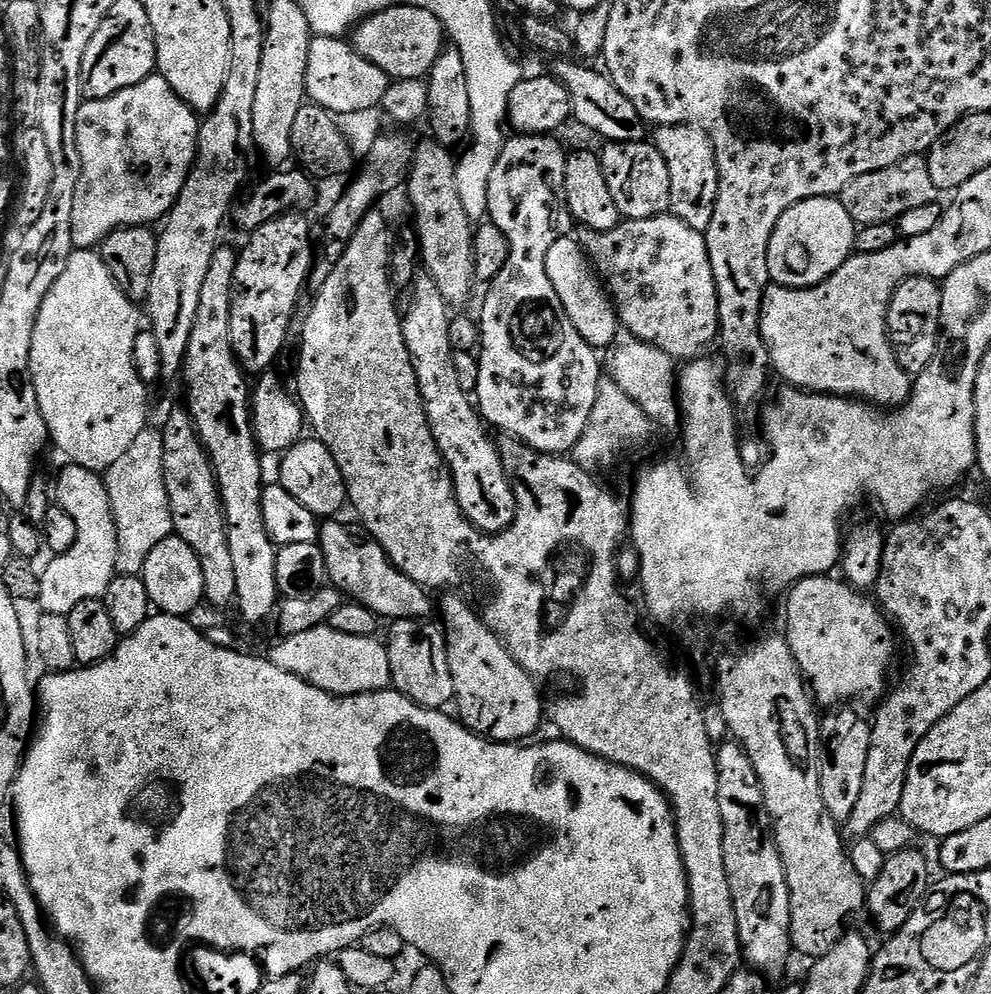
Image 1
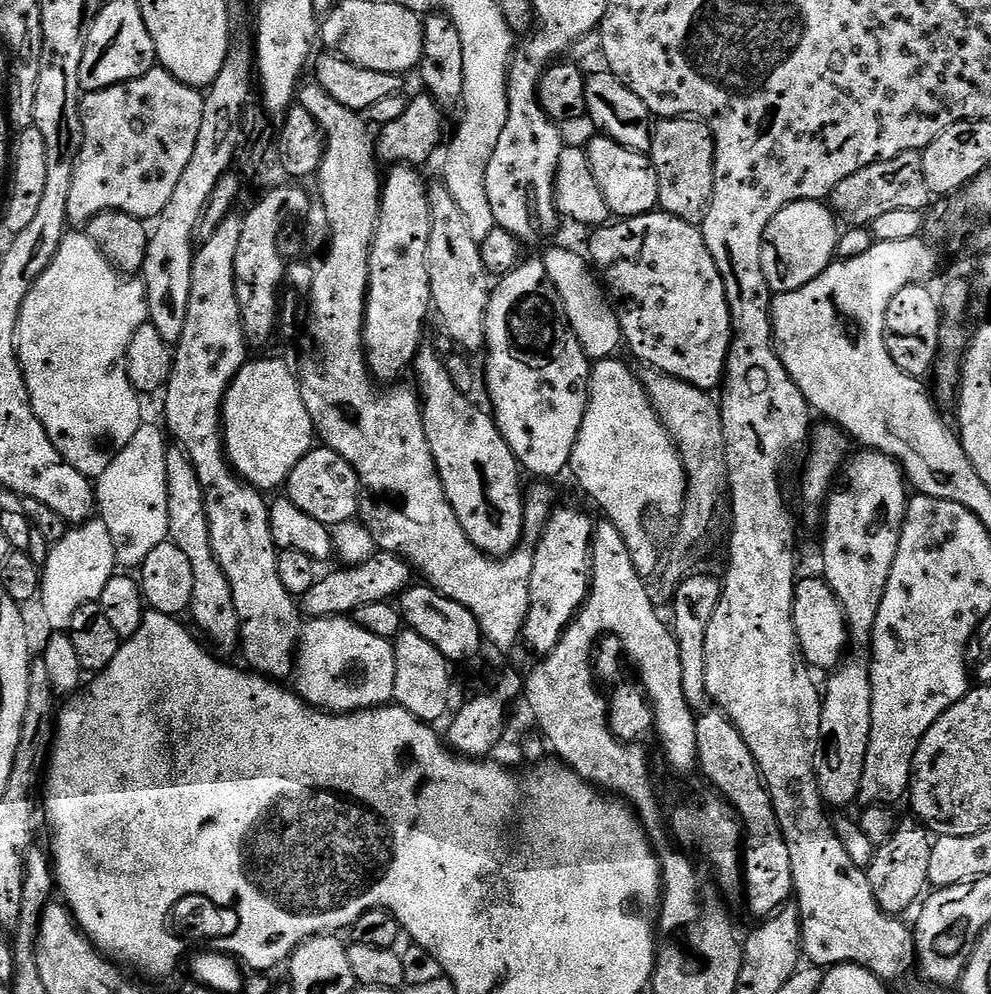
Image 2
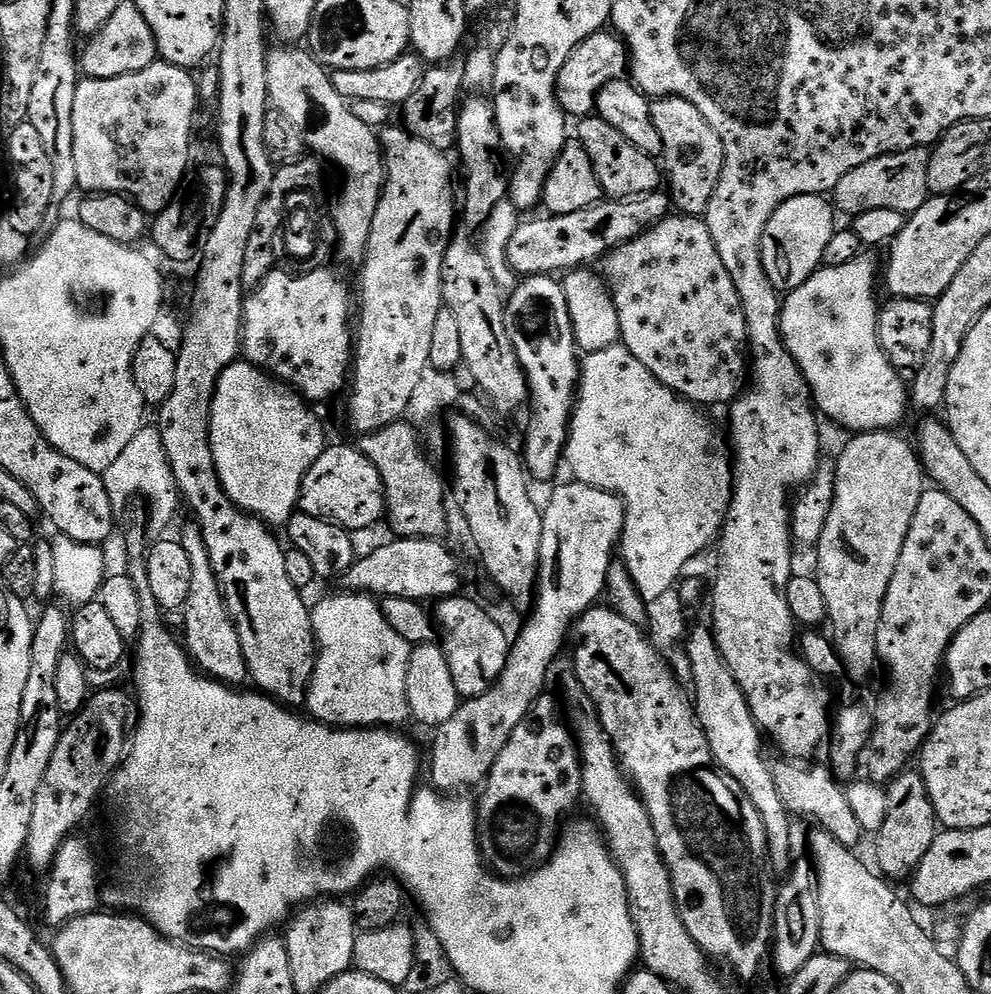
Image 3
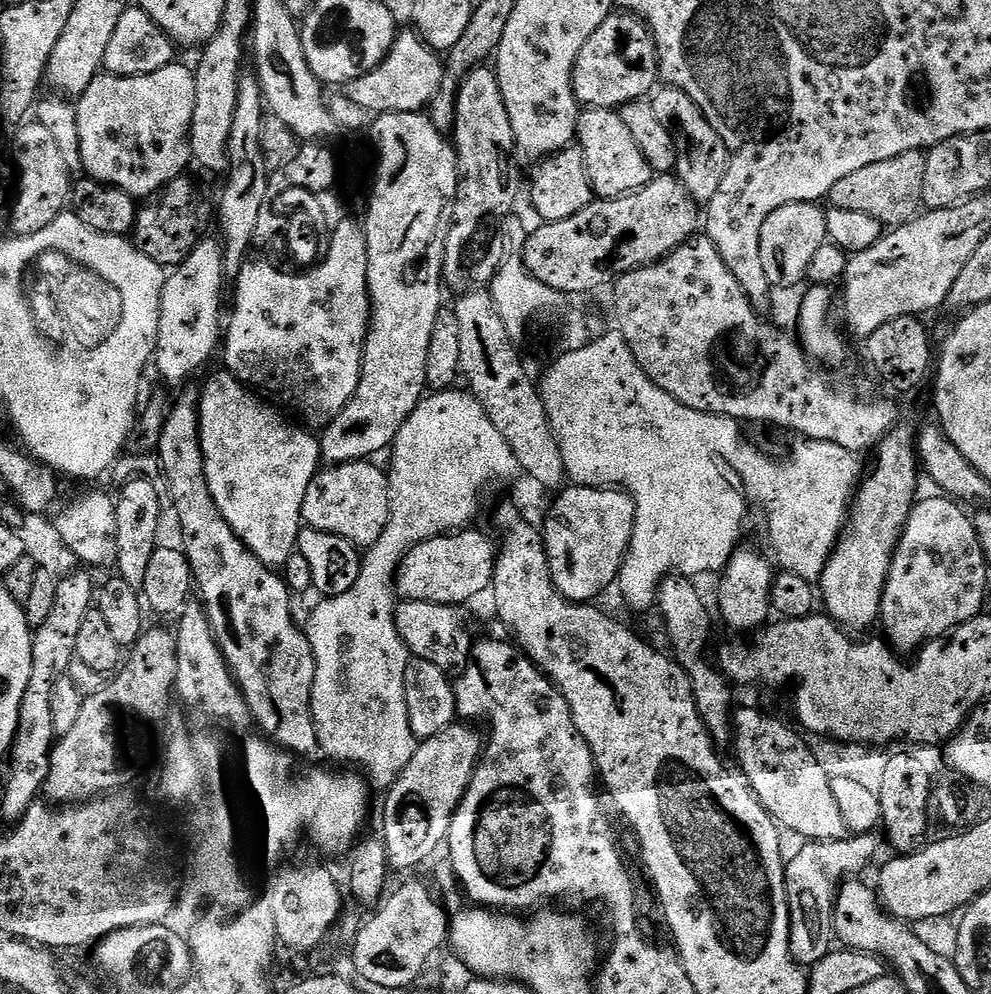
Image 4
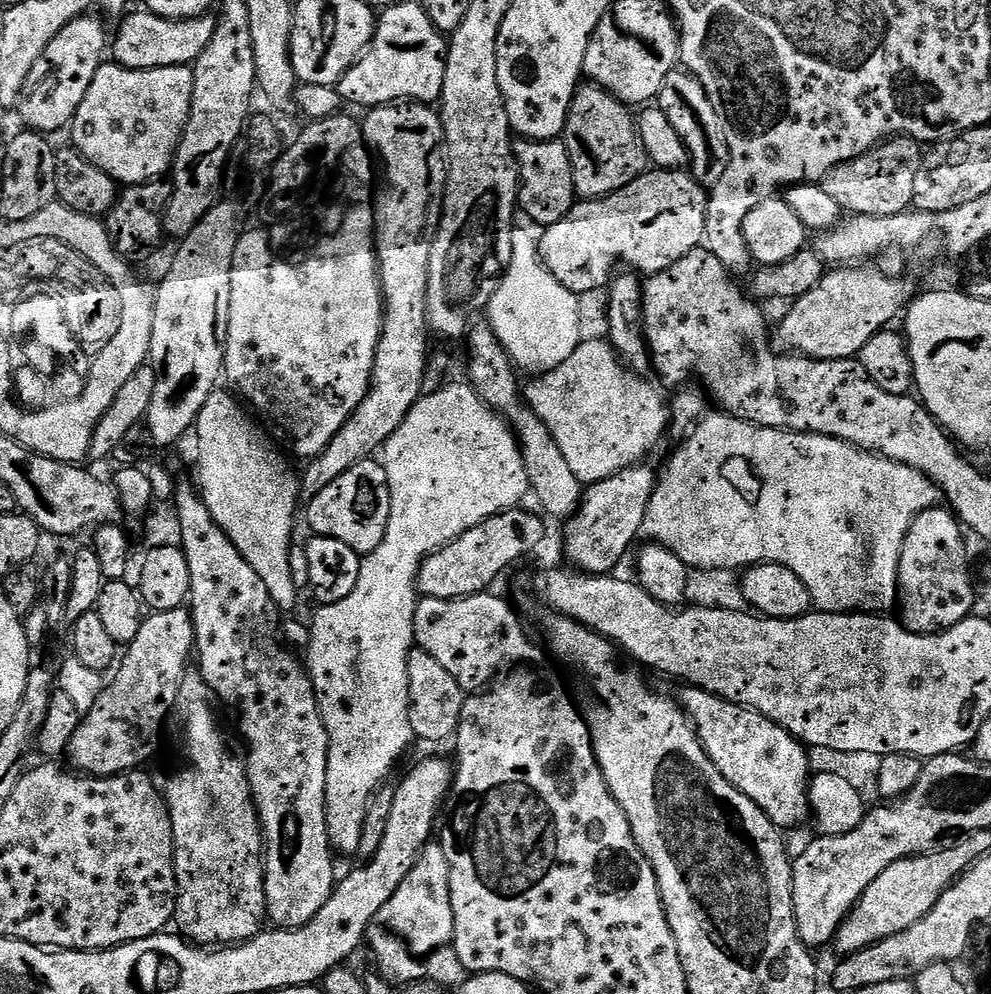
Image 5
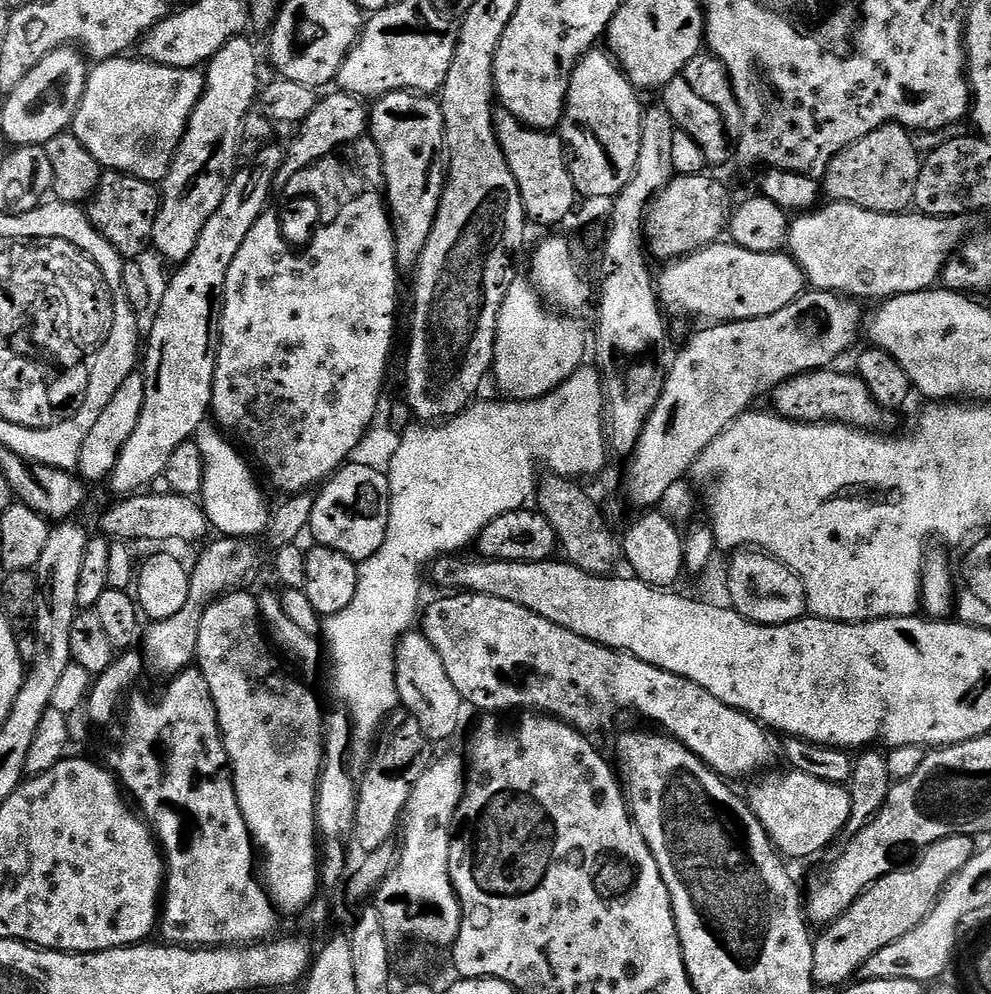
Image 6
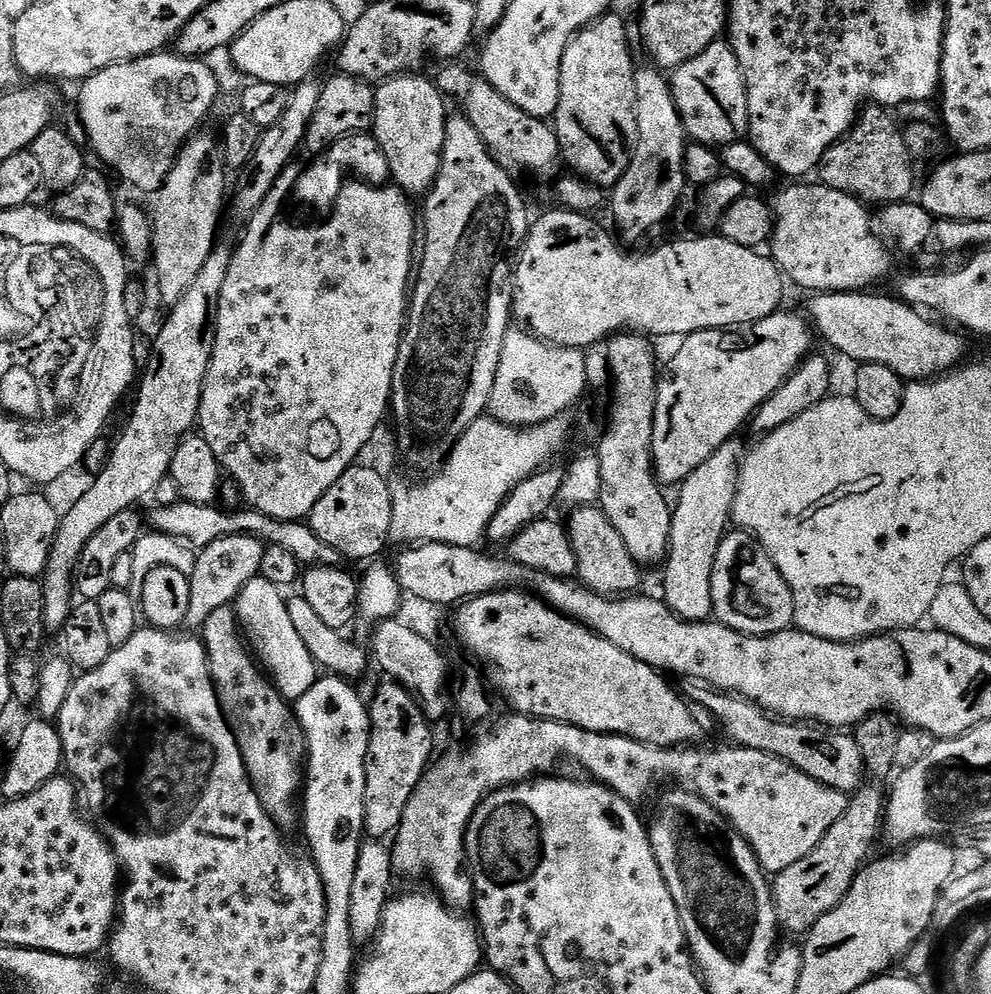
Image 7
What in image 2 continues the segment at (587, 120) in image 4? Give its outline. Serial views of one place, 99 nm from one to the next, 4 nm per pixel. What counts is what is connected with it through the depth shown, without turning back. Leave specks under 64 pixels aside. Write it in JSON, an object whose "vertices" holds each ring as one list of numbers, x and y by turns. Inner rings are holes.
{"vertices":[[596,134,586,144,586,151,594,182,598,182,598,190,602,190,602,198,606,198,606,206,613,217,645,216,647,212,657,211,660,203,658,174,652,165,651,155,622,146,603,134]]}

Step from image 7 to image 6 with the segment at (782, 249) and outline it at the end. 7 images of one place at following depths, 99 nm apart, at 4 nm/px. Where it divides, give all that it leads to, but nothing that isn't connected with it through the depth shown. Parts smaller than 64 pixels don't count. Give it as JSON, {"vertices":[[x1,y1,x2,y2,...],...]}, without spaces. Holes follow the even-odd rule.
{"vertices":[[828,202,799,213,789,223,786,248,815,291,834,292,860,302,883,302,902,294,929,291,941,279,944,263,969,235,968,223,967,216,922,216,915,210,907,214,875,212,853,204]]}

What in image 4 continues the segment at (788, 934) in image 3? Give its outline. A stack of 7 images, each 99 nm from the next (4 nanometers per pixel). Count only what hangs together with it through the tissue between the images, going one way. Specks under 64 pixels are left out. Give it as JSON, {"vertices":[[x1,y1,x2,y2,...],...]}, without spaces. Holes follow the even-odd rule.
{"vertices":[[856,834,843,840,818,840,801,843,801,848,791,857,787,857,784,865,784,882,786,898,788,899,788,914,790,916,790,954,801,966,817,964,834,948,834,933,832,931,832,909,836,893,845,878,857,875,856,871,867,862,868,856,876,852,876,839,872,834]]}

